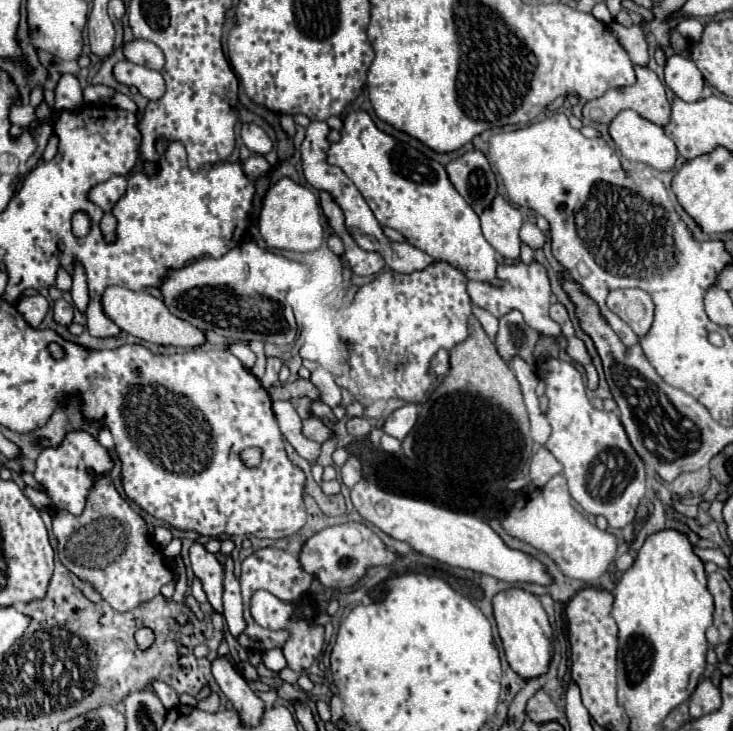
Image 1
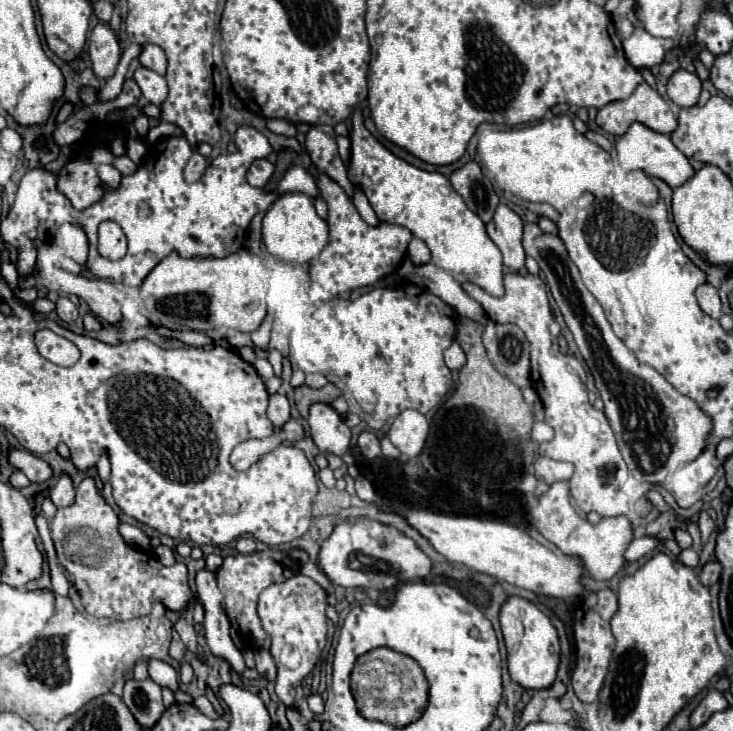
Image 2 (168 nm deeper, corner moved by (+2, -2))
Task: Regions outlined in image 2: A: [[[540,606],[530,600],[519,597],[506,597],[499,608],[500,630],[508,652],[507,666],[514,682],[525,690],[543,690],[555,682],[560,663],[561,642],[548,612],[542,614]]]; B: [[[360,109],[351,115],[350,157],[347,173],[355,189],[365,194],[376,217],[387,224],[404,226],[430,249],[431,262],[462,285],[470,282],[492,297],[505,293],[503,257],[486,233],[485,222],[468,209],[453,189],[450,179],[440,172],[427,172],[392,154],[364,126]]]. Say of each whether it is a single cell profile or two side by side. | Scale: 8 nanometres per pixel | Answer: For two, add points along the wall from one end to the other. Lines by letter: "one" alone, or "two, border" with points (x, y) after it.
A: one
B: one

